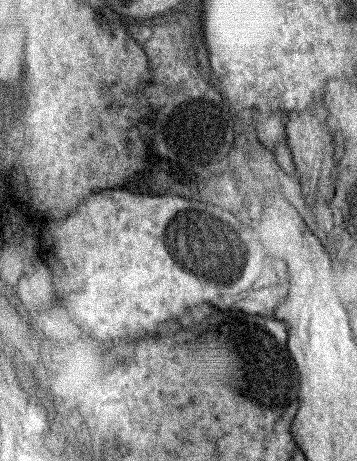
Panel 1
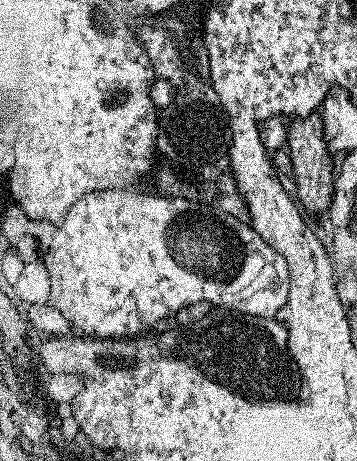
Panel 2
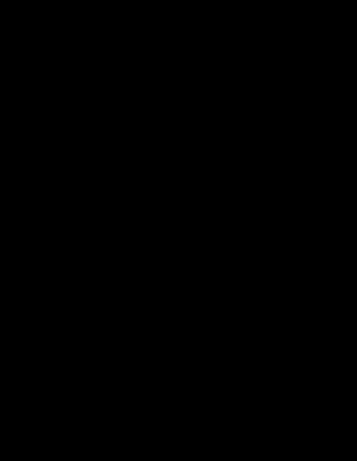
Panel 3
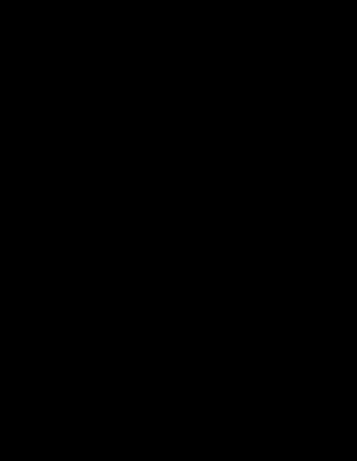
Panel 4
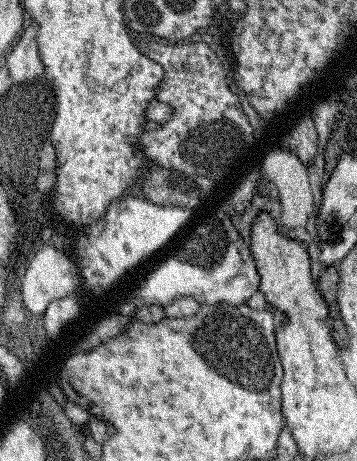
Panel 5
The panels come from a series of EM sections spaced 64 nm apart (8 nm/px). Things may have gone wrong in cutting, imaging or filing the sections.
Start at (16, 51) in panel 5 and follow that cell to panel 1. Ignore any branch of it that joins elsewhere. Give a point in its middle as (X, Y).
(9, 48)

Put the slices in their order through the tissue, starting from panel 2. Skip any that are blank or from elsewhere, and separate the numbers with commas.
2, 1, 5

